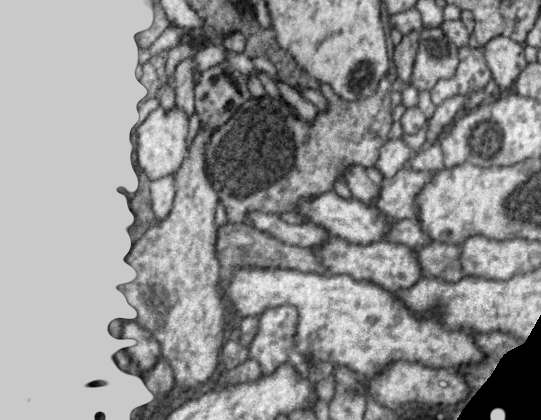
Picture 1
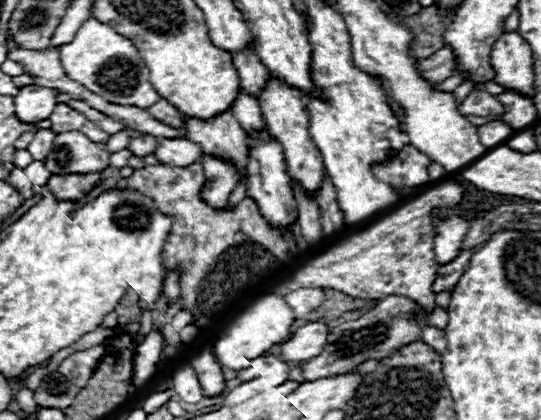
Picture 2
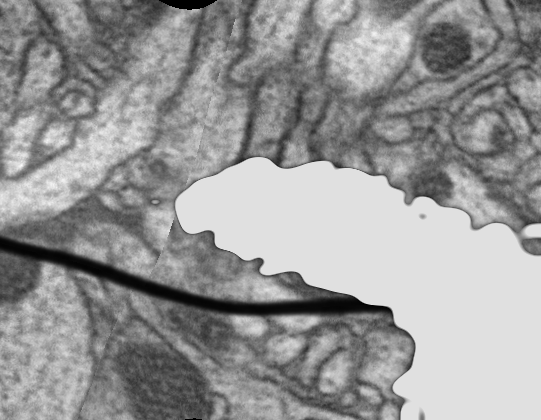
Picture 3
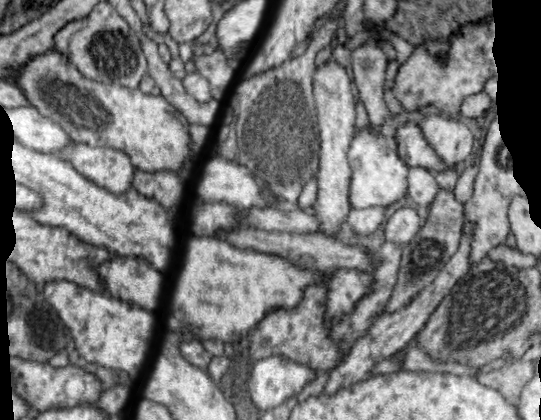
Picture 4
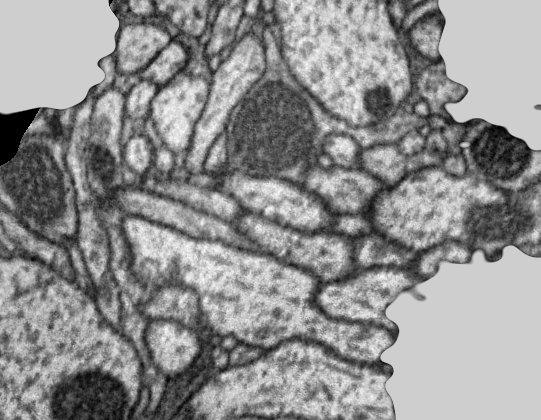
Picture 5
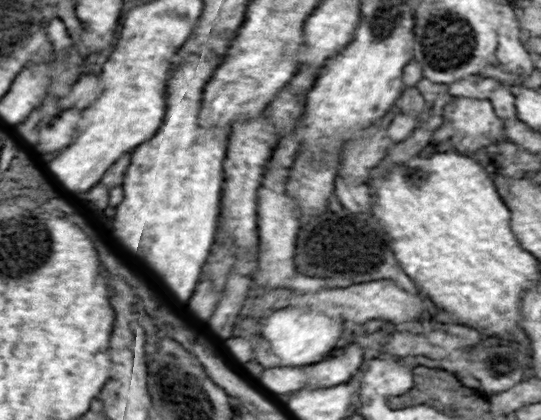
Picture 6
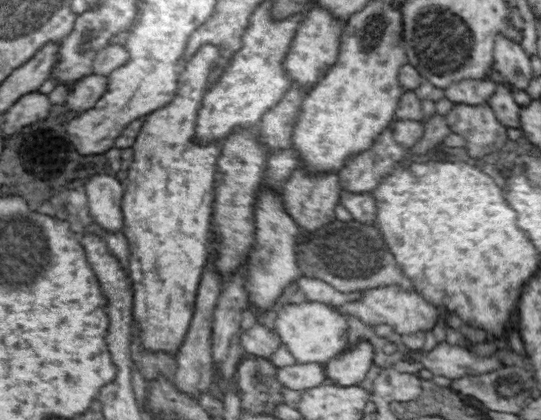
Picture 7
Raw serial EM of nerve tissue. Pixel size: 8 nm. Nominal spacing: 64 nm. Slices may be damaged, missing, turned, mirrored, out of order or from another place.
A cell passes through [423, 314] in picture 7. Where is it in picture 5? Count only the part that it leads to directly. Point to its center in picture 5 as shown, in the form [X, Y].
[245, 63]

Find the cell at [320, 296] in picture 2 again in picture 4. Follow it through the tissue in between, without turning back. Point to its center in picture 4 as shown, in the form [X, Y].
[363, 221]

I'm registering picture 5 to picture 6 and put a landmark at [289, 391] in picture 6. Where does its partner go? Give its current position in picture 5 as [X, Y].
[139, 81]

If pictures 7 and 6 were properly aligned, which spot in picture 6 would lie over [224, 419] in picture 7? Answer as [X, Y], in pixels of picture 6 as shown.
[238, 393]

